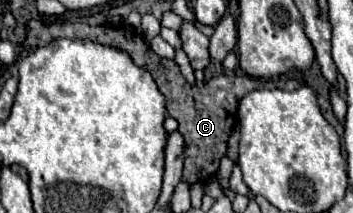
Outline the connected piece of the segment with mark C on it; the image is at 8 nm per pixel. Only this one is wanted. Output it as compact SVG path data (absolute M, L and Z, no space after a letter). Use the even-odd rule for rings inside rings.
M29 21L27 27L29 27L27 37L25 37L27 47L45 45L55 37L69 37L69 39L87 37L87 39L93 39L97 43L111 45L111 47L117 47L121 51L127 51L139 67L145 67L151 73L151 77L155 79L159 91L167 99L169 117L173 117L179 123L179 133L183 135L183 141L185 141L185 147L183 147L183 155L185 155L183 181L193 185L197 181L207 181L209 177L213 177L219 171L219 161L227 153L229 133L231 133L231 129L235 125L235 111L239 107L239 99L243 95L247 95L249 91L259 87L255 79L245 77L245 85L241 85L237 81L237 77L221 75L221 77L215 77L215 79L207 81L203 87L189 85L185 81L185 77L179 73L179 69L173 67L175 61L157 57L153 53L153 49L145 43L145 39L137 31L133 31L133 29L125 27L125 25L95 25L95 27L91 27L87 23L69 23L69 25L49 25L49 27L41 25L41 29L39 29L39 27L35 27L35 21Z

